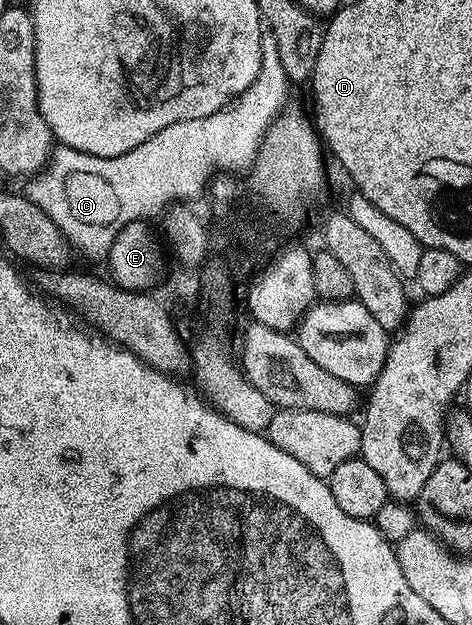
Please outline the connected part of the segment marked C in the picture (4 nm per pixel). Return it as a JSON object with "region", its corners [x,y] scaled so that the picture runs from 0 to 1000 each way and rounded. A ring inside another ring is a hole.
{"region":[[[576,50],[557,53],[555,90],[544,128],[536,128],[536,134],[528,134],[528,141],[519,141],[519,147],[511,147],[511,154],[502,154],[487,170],[451,179],[451,186],[426,186],[426,192],[383,192],[375,198],[358,198],[358,205],[341,205],[333,218],[316,218],[307,230],[290,230],[290,237],[256,250],[197,250],[131,230],[119,232],[110,238],[104,264],[55,293],[53,312],[102,342],[165,405],[169,400],[176,406],[216,414],[231,406],[250,373],[275,355],[320,352],[326,342],[343,344],[369,325],[422,317],[445,299],[460,275],[521,274],[540,258],[566,206],[600,181],[610,168],[608,149],[621,142],[604,107],[595,104],[595,83],[587,82],[587,64]]]}

